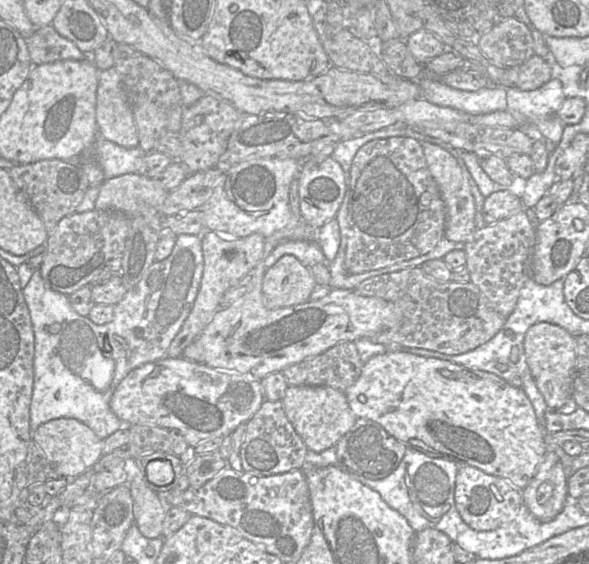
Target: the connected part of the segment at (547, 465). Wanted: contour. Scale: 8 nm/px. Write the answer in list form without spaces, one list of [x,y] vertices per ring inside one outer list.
[[[549,449],[536,475],[522,490],[524,504],[541,522],[553,520],[568,496],[565,468],[553,449]]]

